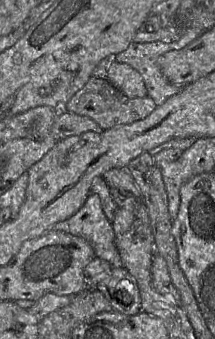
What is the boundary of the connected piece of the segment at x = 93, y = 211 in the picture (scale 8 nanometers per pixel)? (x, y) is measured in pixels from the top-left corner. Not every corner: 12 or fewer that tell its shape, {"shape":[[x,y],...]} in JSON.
{"shape":[[98,195],[52,229],[86,239],[95,256],[122,267],[113,225]]}

